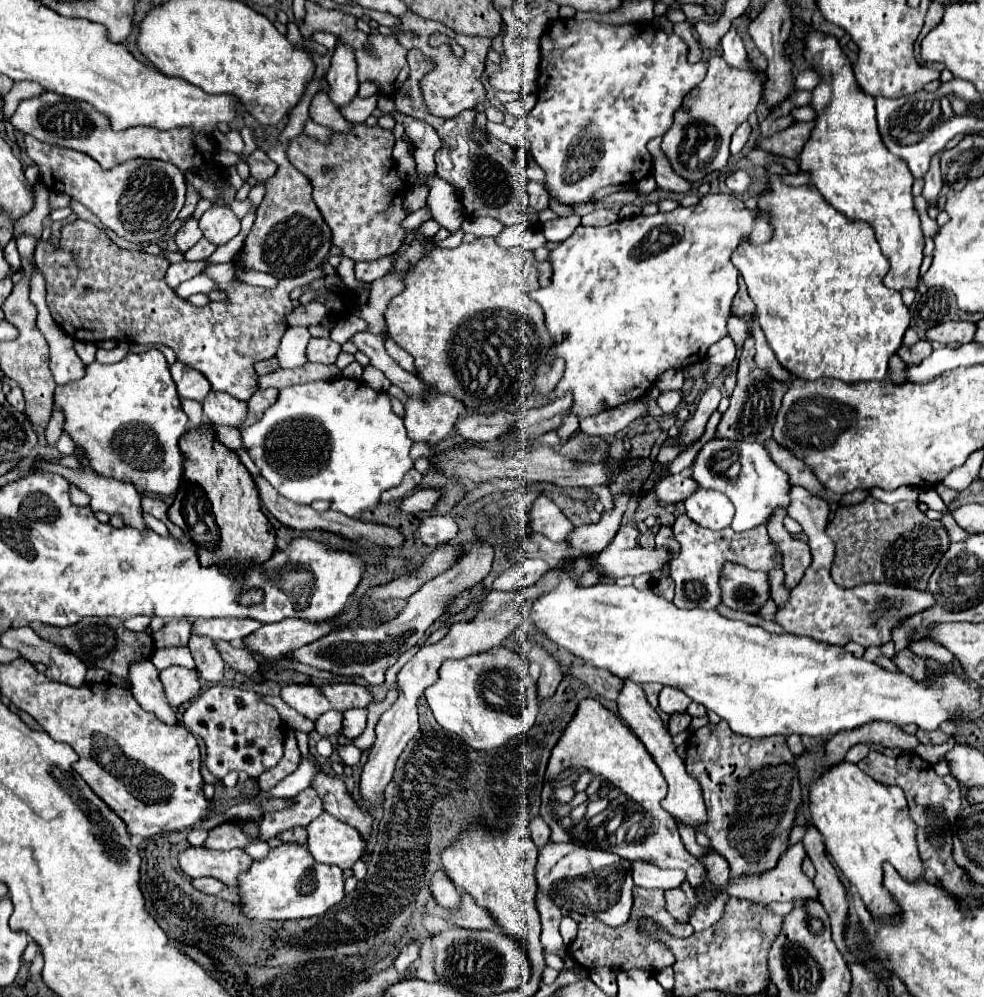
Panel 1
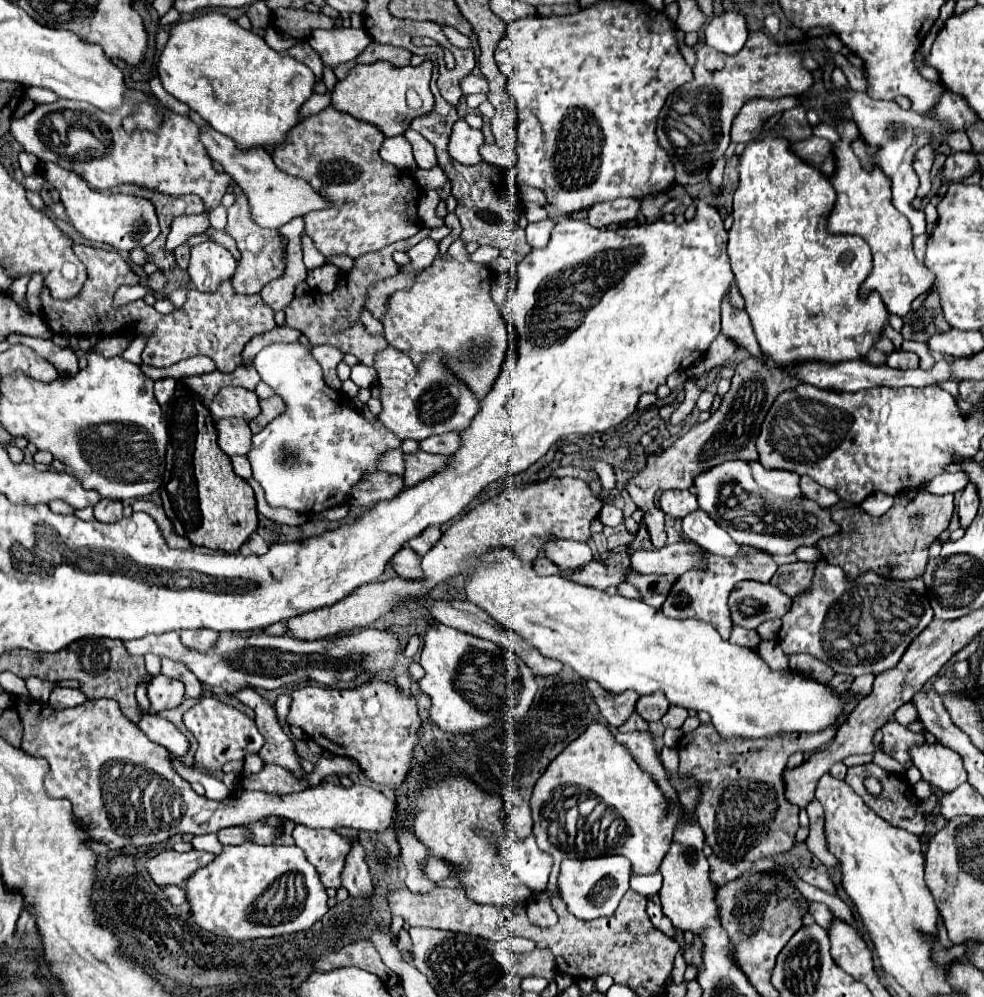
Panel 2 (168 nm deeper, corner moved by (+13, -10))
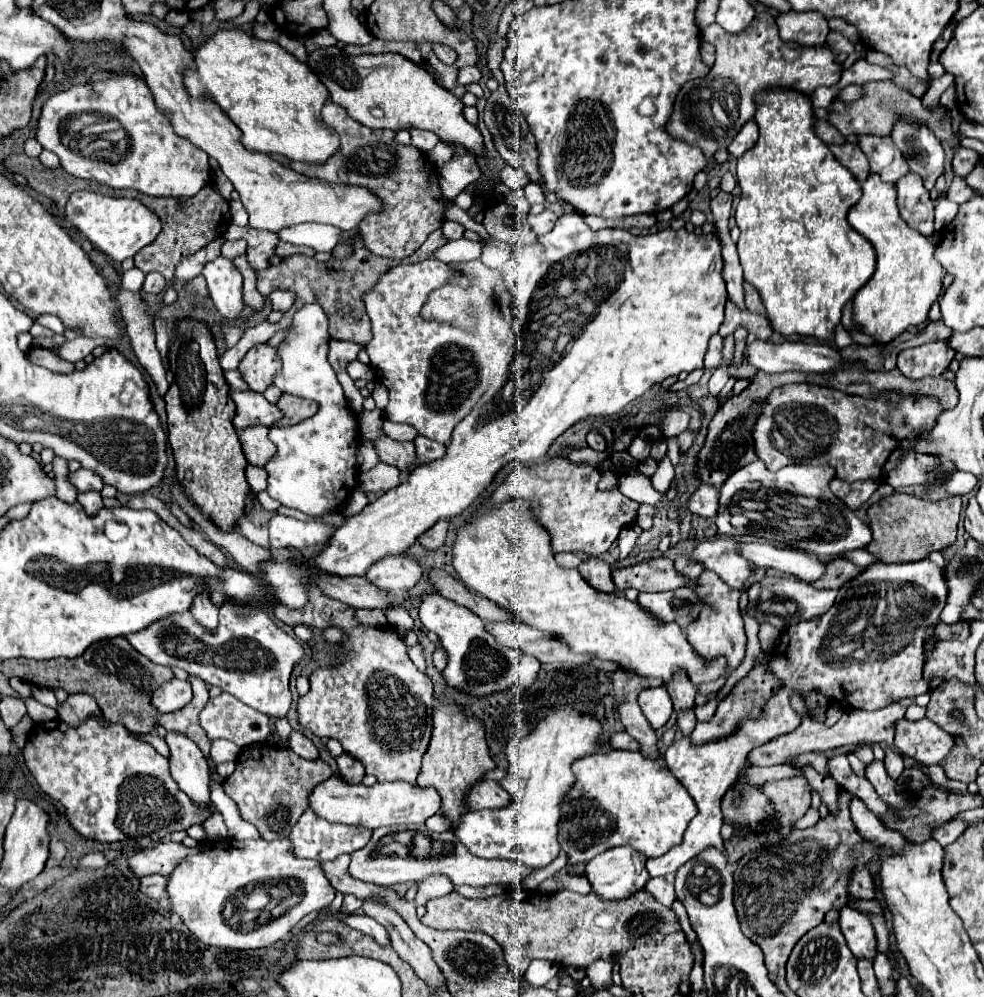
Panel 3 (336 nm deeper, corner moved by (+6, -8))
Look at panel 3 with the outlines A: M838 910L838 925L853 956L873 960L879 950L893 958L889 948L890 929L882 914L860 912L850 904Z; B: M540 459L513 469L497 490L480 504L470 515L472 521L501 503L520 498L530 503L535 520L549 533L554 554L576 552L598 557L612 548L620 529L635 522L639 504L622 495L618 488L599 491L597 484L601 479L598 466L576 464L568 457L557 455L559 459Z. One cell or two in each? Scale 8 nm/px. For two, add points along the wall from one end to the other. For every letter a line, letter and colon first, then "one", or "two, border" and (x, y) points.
A: two, border (864, 912), (875, 933), (875, 947), (877, 949)
B: one

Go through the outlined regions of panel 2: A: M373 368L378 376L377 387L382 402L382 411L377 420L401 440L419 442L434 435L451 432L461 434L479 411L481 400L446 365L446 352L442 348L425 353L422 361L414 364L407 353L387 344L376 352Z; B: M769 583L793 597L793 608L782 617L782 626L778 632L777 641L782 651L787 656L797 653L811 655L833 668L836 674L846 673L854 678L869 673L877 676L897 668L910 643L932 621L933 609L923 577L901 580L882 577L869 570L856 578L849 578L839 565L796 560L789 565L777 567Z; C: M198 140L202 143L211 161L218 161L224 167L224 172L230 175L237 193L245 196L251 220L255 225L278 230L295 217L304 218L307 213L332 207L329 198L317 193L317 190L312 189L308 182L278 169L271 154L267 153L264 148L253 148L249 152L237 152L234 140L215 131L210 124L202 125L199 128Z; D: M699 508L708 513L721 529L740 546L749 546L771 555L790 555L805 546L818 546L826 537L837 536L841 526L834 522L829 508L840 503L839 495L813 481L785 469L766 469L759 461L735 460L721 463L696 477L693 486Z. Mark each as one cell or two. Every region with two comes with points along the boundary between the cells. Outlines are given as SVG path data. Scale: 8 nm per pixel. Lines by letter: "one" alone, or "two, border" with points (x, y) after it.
A: one
B: two, border (815, 564), (810, 589), (793, 598)
C: one
D: two, border (801, 476), (799, 478), (800, 490), (812, 500), (828, 508)

